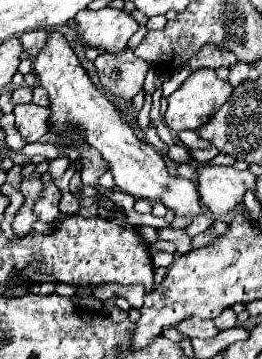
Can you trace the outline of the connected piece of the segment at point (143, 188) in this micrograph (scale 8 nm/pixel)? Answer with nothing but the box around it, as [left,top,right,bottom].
[35,32,203,218]

